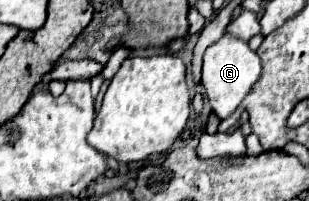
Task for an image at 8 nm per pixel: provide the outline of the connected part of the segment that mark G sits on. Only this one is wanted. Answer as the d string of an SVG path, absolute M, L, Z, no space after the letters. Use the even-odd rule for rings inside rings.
M224 33L222 39L218 39L206 49L202 65L202 87L212 111L220 119L228 117L246 97L248 89L252 89L252 85L258 81L260 71L262 71L260 57L248 47L248 43L240 41L238 37L232 37L230 33Z

